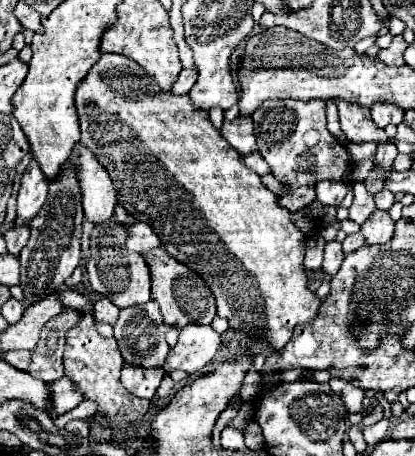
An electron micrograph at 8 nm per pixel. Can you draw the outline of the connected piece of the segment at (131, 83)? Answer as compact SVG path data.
M104 53L100 57L100 61L90 69L86 79L80 83L80 87L76 91L76 109L78 109L78 117L80 117L80 129L82 129L80 145L88 147L96 155L96 159L106 167L110 179L116 187L118 203L134 217L134 221L142 221L142 223L150 225L154 229L154 233L160 237L160 241L164 243L164 249L170 255L174 255L174 259L186 263L192 271L198 271L198 275L202 275L202 279L206 279L206 285L210 287L210 291L214 291L214 297L216 297L218 317L226 317L230 321L232 329L242 329L244 333L248 333L252 337L264 339L276 351L280 351L290 341L292 331L298 323L308 323L310 319L314 319L314 315L318 313L318 307L320 307L320 299L312 291L308 291L308 277L302 267L304 249L306 249L306 239L304 239L302 231L298 231L298 227L294 227L294 223L290 223L290 211L286 211L284 207L278 207L276 195L268 187L264 187L264 183L260 181L260 177L252 169L248 169L240 161L240 153L234 151L226 143L226 139L222 139L220 131L212 127L212 123L208 119L208 111L194 107L194 103L190 101L188 95L174 95L172 91L164 91L132 59L122 57L122 55L110 55L110 53Z

